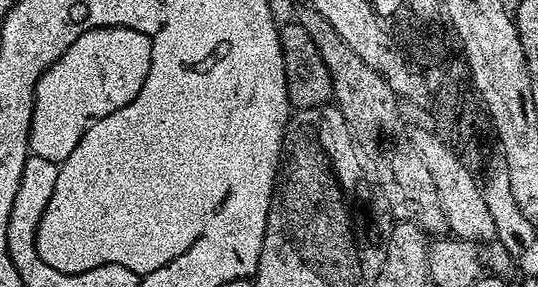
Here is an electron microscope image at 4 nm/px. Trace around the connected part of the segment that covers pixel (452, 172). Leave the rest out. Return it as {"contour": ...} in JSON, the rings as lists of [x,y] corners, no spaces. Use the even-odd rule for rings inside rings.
{"contour":[[[430,129],[416,132],[412,135],[412,142],[429,175],[432,176],[436,193],[440,193],[440,209],[444,209],[449,234],[455,239],[467,239],[473,243],[483,241],[482,239],[493,240],[495,232],[492,214],[485,204],[479,180],[474,180],[473,173],[462,164],[461,157],[457,155],[459,152]]]}

